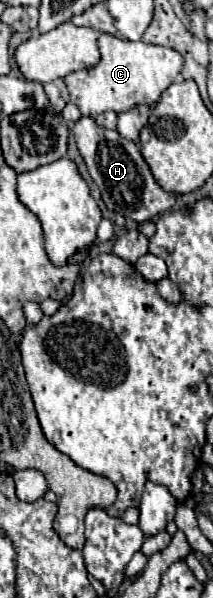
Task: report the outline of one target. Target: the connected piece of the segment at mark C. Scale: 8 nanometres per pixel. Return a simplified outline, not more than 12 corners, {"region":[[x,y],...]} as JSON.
{"region":[[99,35],[65,77],[83,115],[155,105],[183,69],[169,47]]}

